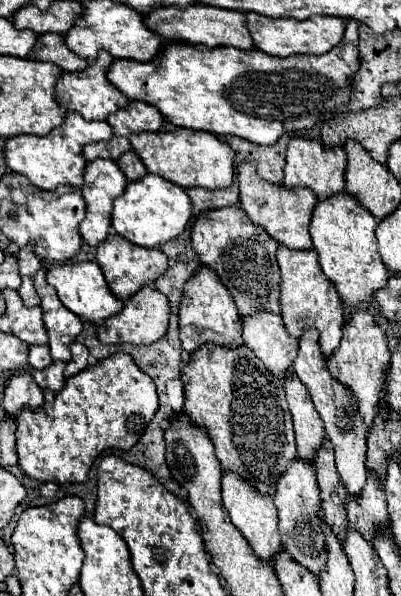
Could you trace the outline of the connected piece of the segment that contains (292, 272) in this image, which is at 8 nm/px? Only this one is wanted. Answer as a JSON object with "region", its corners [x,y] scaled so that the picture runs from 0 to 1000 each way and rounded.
{"region":[[[693,409],[688,426],[693,446],[698,446],[698,520],[703,537],[723,564],[748,567],[753,554],[768,547],[793,550],[798,557],[798,581],[808,597],[823,597],[823,591],[848,577],[853,567],[853,544],[858,544],[858,517],[848,510],[848,497],[838,497],[838,483],[808,470],[808,456],[793,443],[788,419],[723,419],[708,416],[708,409]]]}

